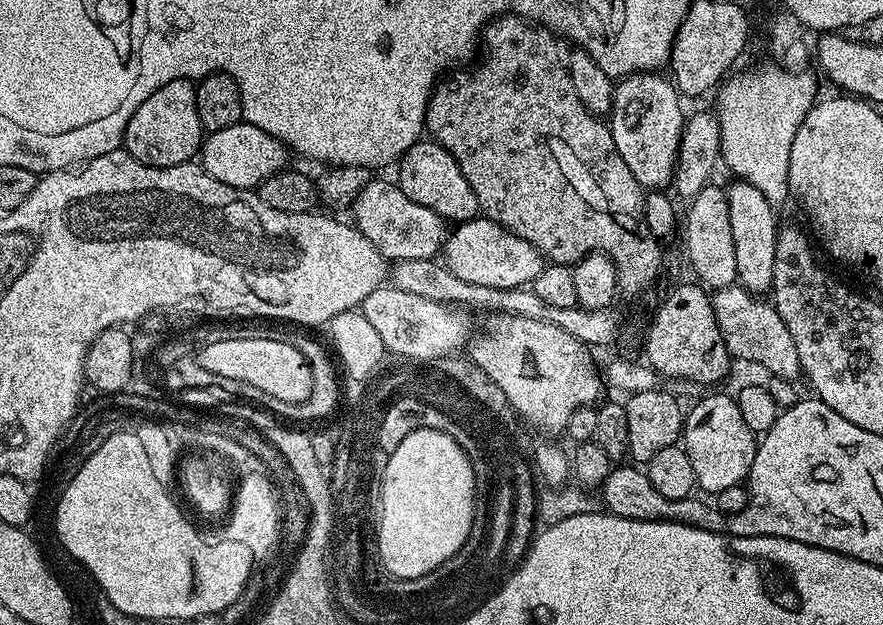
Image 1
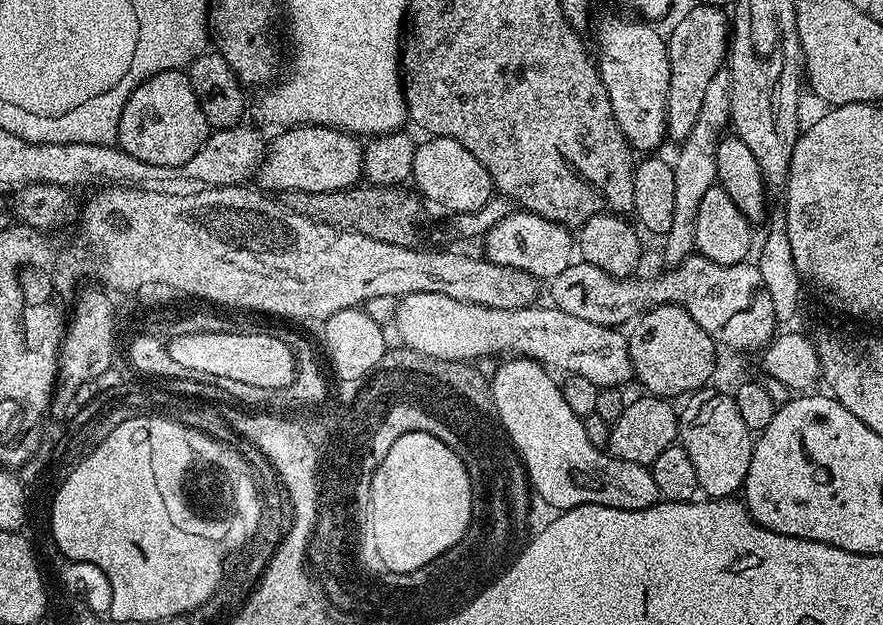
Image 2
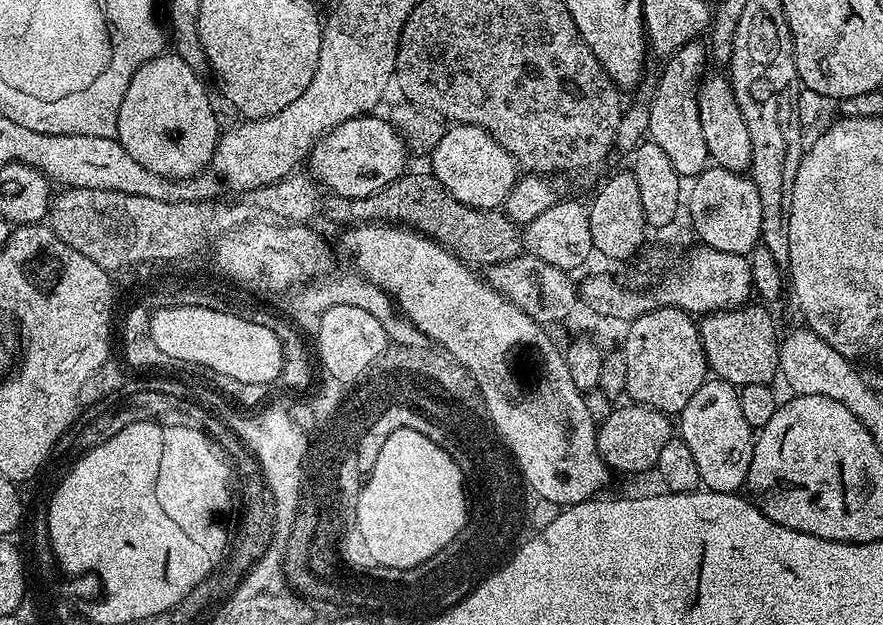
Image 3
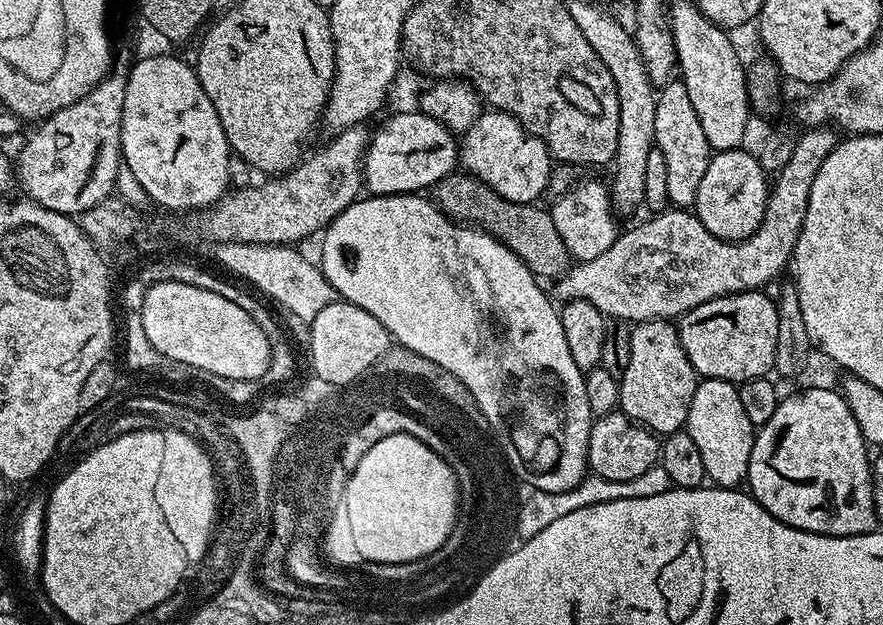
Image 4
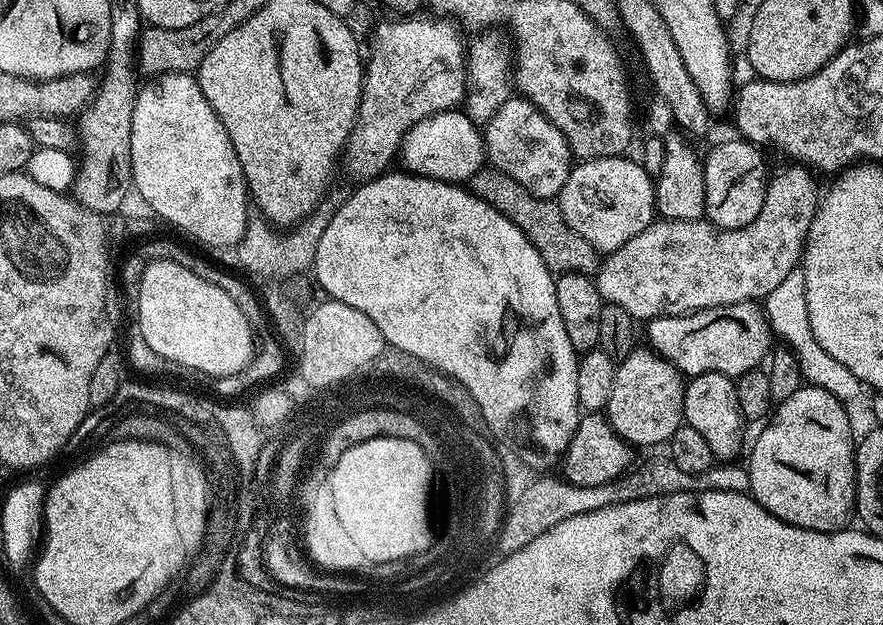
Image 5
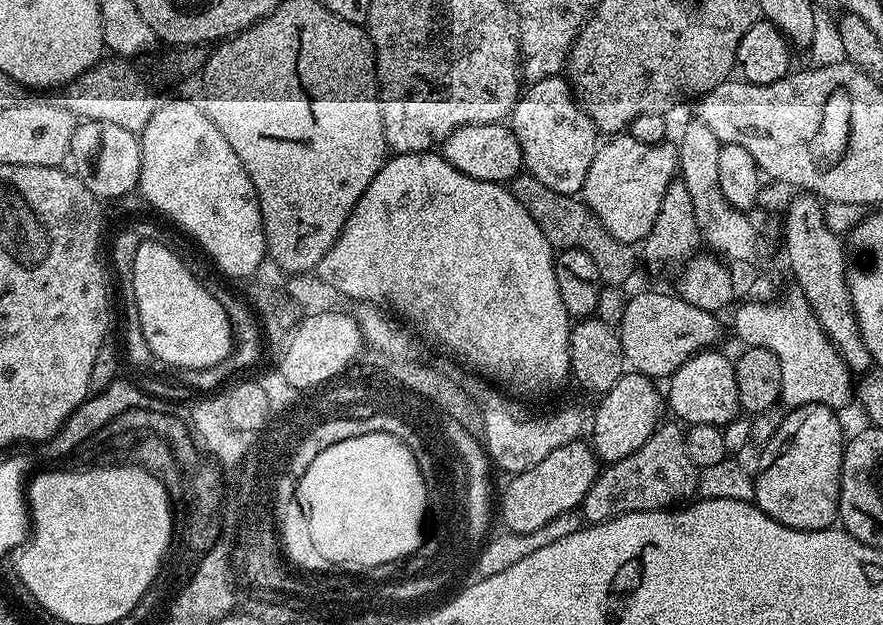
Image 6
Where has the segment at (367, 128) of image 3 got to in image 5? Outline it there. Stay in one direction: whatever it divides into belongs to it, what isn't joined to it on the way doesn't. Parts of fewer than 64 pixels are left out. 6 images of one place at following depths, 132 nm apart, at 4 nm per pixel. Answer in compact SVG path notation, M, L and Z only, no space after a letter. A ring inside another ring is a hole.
M453 110L439 112L430 118L424 118L409 130L400 147L399 159L404 160L403 167L407 171L416 173L417 176L429 176L435 180L445 180L451 184L463 185L471 181L474 174L486 164L486 147L483 131L468 116L467 111Z

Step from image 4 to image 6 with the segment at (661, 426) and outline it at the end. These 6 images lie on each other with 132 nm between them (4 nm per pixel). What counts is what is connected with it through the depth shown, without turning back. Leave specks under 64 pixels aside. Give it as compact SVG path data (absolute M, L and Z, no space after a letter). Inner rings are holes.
M625 371L622 378L618 378L618 382L614 382L614 386L610 386L608 392L603 393L599 397L600 405L596 408L596 417L591 417L590 432L592 428L592 437L590 443L592 449L596 451L596 459L605 465L618 462L622 458L626 458L630 454L634 454L634 450L638 450L650 438L650 434L654 434L662 423L660 411L665 411L666 404L662 399L662 392L656 389L657 381L650 376L643 376L641 372Z

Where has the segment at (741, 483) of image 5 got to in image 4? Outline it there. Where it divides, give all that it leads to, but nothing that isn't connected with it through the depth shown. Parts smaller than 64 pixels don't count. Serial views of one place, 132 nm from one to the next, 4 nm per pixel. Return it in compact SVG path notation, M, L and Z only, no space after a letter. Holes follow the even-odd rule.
M659 466L646 470L646 474L638 474L638 478L626 478L626 482L614 482L610 478L588 474L582 482L578 482L578 486L574 486L574 490L529 491L529 496L524 501L519 501L514 528L517 533L521 532L521 537L527 538L538 534L538 530L546 530L546 526L550 526L550 522L556 521L557 518L574 514L574 510L582 510L582 506L598 506L602 502L618 502L622 498L654 498L654 494L668 492L673 487L670 474L666 474L666 470Z

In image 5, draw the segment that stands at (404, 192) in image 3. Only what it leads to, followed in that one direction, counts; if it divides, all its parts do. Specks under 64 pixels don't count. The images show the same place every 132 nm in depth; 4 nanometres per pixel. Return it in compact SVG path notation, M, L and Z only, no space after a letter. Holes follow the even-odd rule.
M491 166L481 168L478 174L472 176L470 191L513 220L542 254L542 262L546 262L546 266L553 274L561 272L595 274L600 271L601 253L597 252L594 246L590 246L590 242L586 242L582 234L574 234L574 230L570 230L555 199L547 200L530 194L530 190L522 186L522 182Z

